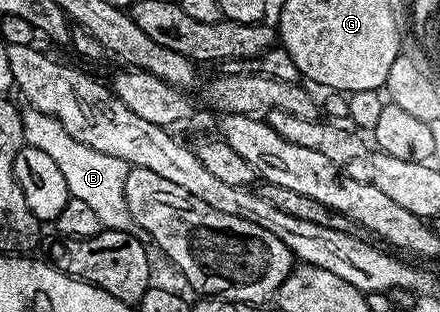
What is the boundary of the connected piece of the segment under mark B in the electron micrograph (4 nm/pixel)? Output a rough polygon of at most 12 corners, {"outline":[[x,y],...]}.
{"outline":[[27,105],[23,142],[53,157],[72,199],[150,244],[125,201],[128,165]]}

